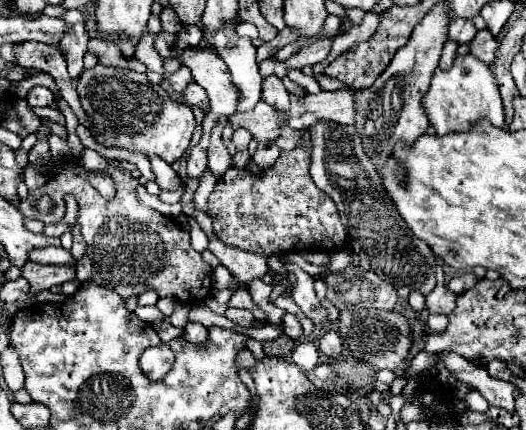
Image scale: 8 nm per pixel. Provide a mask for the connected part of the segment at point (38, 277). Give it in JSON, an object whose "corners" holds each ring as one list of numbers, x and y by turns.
{"corners":[[26,263,22,267,22,277,30,283,30,295,34,297,38,291,50,289,54,285,62,285,76,277,74,267,66,265,42,265,42,263]]}

